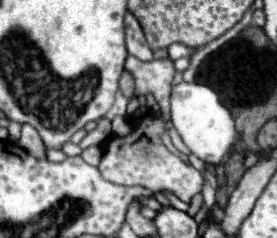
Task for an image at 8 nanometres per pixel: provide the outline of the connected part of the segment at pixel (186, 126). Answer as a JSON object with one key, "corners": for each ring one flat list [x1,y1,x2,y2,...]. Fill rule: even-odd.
{"corners":[[175,84,171,90,171,122,185,146,203,162,219,164,235,142,235,124,231,112,223,106,217,92,205,84]]}

